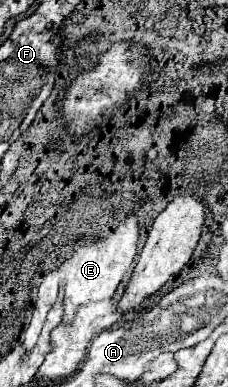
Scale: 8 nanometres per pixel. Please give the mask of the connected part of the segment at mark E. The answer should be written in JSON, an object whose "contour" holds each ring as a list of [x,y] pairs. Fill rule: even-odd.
{"contour":[[[128,217],[110,235],[102,237],[100,241],[96,241],[92,245],[78,247],[72,253],[72,257],[68,257],[60,267],[50,271],[38,287],[38,295],[36,295],[36,301],[34,301],[34,311],[32,311],[30,325],[20,335],[18,343],[22,343],[22,349],[28,351],[36,345],[36,339],[38,339],[38,333],[44,325],[46,313],[58,301],[58,293],[60,293],[62,287],[64,287],[64,299],[62,299],[64,317],[62,317],[62,323],[70,323],[76,317],[76,311],[78,311],[80,305],[86,305],[90,301],[98,301],[98,299],[104,299],[104,297],[110,299],[114,295],[116,287],[120,285],[124,273],[128,271],[128,267],[134,261],[136,245],[138,245],[138,223],[136,223],[134,217]],[[62,281],[64,281],[64,285],[62,285]]]}

